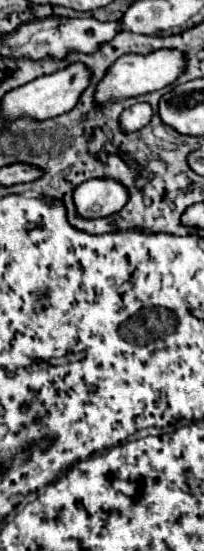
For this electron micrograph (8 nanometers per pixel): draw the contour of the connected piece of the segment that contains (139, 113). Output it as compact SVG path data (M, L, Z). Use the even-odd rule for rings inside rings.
M134 104L120 114L120 120L118 120L120 132L124 132L124 134L138 132L140 128L144 128L150 122L150 118L152 118L152 110L148 104Z

